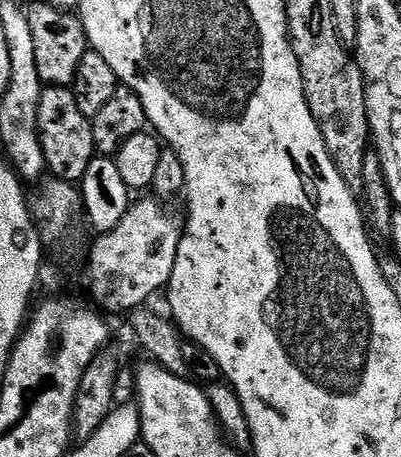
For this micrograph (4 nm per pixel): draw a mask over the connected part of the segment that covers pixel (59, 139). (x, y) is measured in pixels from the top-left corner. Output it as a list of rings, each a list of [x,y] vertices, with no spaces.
[[[46,86],[37,102],[37,136],[43,145],[48,174],[74,185],[80,184],[95,156],[90,116],[79,113],[72,90],[68,86]]]

